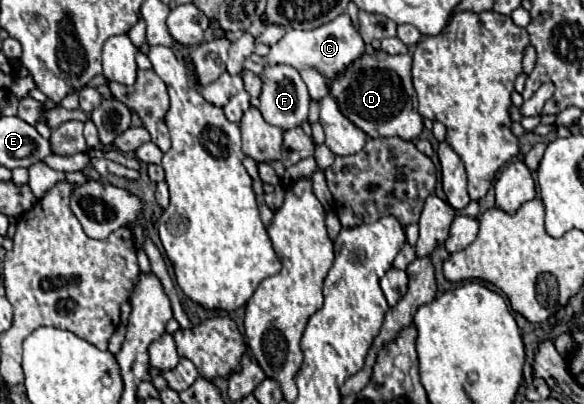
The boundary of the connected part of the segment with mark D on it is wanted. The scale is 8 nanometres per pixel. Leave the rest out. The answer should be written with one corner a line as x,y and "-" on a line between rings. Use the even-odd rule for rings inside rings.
377,51
375,55
363,55
355,61
343,75
331,81
331,95
337,99
345,117
349,117
359,129
363,129
369,137
401,137
405,141
413,141
423,131
423,117
417,113
417,93
411,83
411,55
389,55

